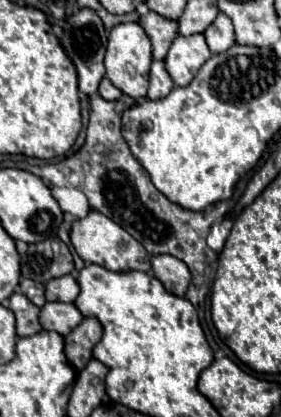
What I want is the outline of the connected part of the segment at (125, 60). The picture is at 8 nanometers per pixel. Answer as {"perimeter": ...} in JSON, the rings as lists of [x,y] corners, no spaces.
{"perimeter":[[[121,23],[109,31],[109,45],[105,53],[107,79],[125,95],[141,99],[147,95],[147,75],[151,65],[151,43],[139,23]]]}

